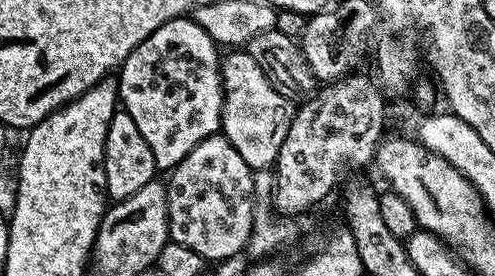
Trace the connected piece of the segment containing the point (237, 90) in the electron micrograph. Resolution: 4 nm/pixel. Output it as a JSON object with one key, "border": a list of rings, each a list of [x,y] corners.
{"border":[[[233,49],[228,54],[221,60],[221,88],[225,90],[225,100],[221,106],[221,131],[249,168],[272,168],[283,145],[283,137],[287,137],[287,129],[291,129],[294,104],[284,99],[273,88],[271,81],[263,77],[263,69],[255,65],[255,57],[251,57],[248,49]]]}

